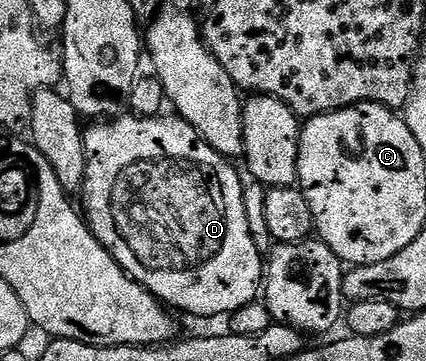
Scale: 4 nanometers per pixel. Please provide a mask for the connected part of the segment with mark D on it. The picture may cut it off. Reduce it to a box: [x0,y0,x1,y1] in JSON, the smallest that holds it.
[79,115,263,317]

